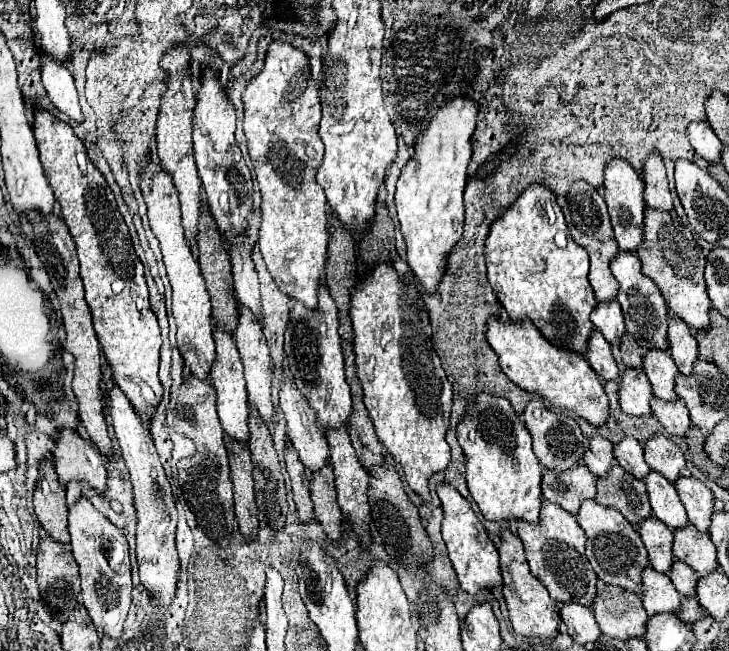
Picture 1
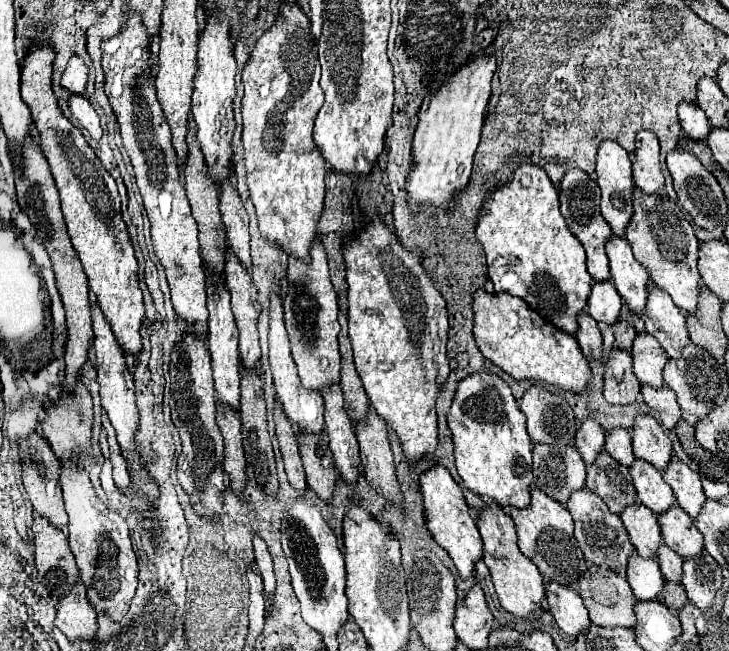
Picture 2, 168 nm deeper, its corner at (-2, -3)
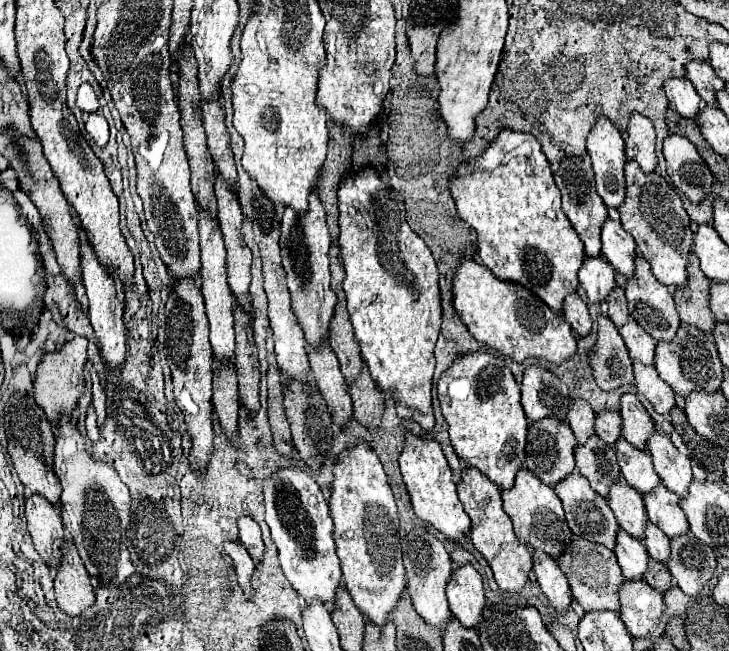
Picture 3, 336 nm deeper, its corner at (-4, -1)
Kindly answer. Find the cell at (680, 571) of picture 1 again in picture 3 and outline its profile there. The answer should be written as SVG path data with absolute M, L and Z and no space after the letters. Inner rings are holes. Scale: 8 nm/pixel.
M648 523L644 533L644 545L648 549L648 555L658 563L668 563L670 559L670 539L652 523Z

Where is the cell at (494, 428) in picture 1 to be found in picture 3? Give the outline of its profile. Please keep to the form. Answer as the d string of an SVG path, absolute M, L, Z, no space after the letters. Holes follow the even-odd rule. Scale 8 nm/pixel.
M486 351L456 359L438 381L438 399L450 425L452 447L464 465L476 467L500 489L512 489L514 477L526 459L528 421L520 403L520 385L504 365L504 359Z

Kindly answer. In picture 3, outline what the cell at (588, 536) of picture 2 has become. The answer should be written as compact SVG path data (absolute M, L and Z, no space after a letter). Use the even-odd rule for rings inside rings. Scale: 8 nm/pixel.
M572 473L568 479L558 483L554 487L554 491L562 499L562 507L566 511L566 521L568 521L572 533L580 535L592 543L600 543L600 545L608 547L610 551L614 551L616 531L620 531L620 525L614 517L614 511L608 507L608 501L604 497L600 497L596 491L592 491L590 483L578 473Z

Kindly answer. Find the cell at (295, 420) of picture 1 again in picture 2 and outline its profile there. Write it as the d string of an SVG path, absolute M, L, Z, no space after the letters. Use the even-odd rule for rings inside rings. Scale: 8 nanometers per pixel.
M272 291L270 295L270 371L274 377L274 387L276 387L276 397L284 405L284 411L288 419L296 423L300 431L308 433L318 433L324 429L324 401L318 391L304 389L296 371L296 363L290 355L290 343L288 343L288 333L284 329L284 309L282 309L282 297Z

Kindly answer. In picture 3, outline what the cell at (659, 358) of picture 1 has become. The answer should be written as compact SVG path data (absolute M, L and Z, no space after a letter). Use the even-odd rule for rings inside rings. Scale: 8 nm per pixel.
M628 321L618 331L624 337L624 343L628 347L628 353L630 353L632 361L640 361L644 365L654 365L656 341L636 321Z

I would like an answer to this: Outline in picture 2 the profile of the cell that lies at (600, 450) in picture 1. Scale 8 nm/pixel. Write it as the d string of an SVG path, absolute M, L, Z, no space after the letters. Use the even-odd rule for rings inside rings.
M594 419L582 421L580 429L576 431L574 443L586 463L594 463L596 455L604 449L604 437L606 437L606 433L598 425L598 421L594 421Z

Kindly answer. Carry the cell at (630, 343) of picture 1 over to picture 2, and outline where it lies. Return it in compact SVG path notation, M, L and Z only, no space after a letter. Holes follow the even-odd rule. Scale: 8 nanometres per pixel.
M618 319L618 321L614 323L614 337L616 337L614 345L618 345L620 349L630 351L630 345L632 345L632 339L636 337L636 331L634 331L634 327L632 327L628 321Z

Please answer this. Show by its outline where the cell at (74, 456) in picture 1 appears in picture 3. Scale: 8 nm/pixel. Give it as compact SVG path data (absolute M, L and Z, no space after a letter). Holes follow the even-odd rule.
M74 337L64 347L60 347L54 353L46 353L38 365L36 379L34 379L34 397L38 407L46 413L52 429L56 423L60 423L60 415L72 415L78 407L78 401L84 393L84 363L88 359L88 339L86 337Z

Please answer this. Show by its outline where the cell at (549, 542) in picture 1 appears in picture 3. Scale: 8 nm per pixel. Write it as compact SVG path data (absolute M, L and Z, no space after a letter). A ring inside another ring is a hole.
M522 469L516 475L514 487L508 491L502 491L502 501L504 501L504 511L510 515L514 523L514 533L520 539L520 543L524 543L530 549L540 549L552 559L558 559L560 555L564 555L566 543L572 541L572 531L566 523L562 503L552 487L540 483L540 479L536 479L532 473Z

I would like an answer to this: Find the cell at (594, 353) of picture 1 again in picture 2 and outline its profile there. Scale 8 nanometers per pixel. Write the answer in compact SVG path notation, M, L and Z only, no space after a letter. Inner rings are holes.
M588 313L578 315L576 341L578 341L586 359L590 359L590 357L602 359L602 335L600 335L598 323Z

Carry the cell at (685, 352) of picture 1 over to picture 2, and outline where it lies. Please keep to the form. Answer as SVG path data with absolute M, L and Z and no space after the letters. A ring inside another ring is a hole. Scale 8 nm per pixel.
M648 281L646 309L640 313L640 319L644 321L644 329L658 339L668 357L680 357L684 345L690 343L684 315L674 301L670 301L668 293L662 293L652 281Z

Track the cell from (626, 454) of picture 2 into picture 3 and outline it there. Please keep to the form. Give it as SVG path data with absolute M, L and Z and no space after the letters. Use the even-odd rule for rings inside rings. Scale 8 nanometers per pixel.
M602 411L596 415L596 435L614 445L622 437L622 427L620 427L620 413L616 411Z

